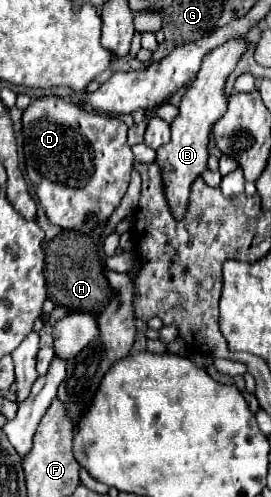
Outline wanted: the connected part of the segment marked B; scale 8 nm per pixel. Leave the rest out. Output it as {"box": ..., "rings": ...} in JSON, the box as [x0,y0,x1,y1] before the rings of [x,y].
{"box":[156,37,248,217],"rings":[[[232,37],[224,45],[212,49],[210,53],[204,55],[202,67],[192,81],[190,89],[182,97],[180,103],[180,113],[172,121],[172,139],[168,145],[162,145],[156,153],[156,163],[162,169],[164,177],[164,187],[168,193],[168,203],[172,205],[172,213],[176,217],[184,215],[186,203],[188,203],[188,193],[190,193],[190,183],[208,169],[208,137],[212,125],[226,113],[228,109],[228,97],[224,93],[224,85],[232,69],[238,65],[238,59],[246,53],[248,41],[246,37]]]}

